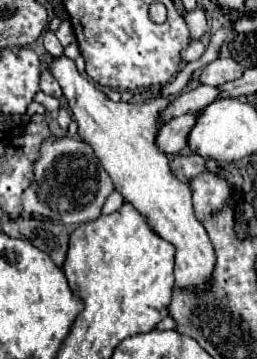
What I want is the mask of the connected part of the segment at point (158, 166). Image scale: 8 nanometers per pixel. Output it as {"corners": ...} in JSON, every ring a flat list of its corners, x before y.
{"corners":[[53,59,49,69,63,87,63,95,69,101,71,115,79,123,81,139,93,147,101,165,113,179,115,189,145,217,147,225,161,239,175,245,175,285,199,291,203,283,211,279,215,253,205,227,193,213,189,185,173,175,169,159,157,145,157,133,161,129,159,115,171,101,167,97,157,97,139,105,123,101,113,103,77,71,71,59]]}

